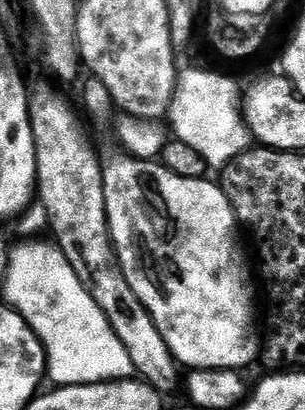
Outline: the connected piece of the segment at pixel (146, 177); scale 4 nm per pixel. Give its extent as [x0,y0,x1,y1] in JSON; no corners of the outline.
[103,153,257,371]

